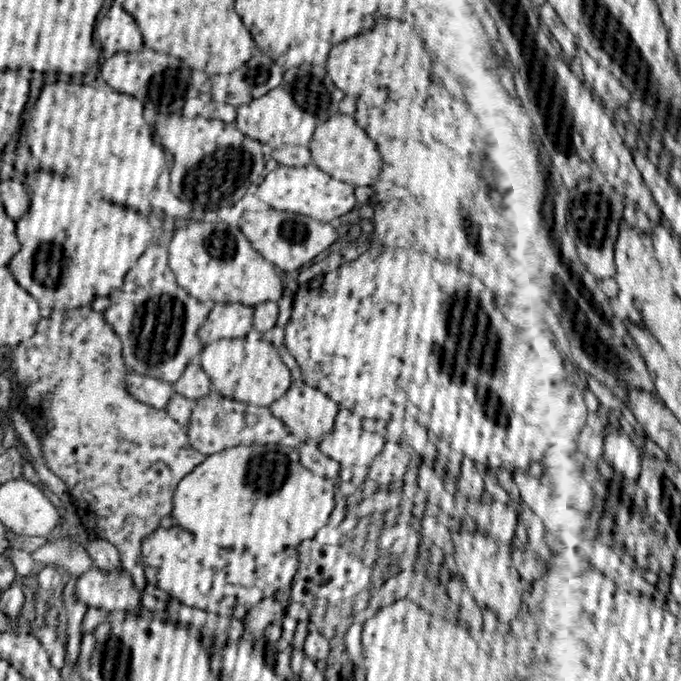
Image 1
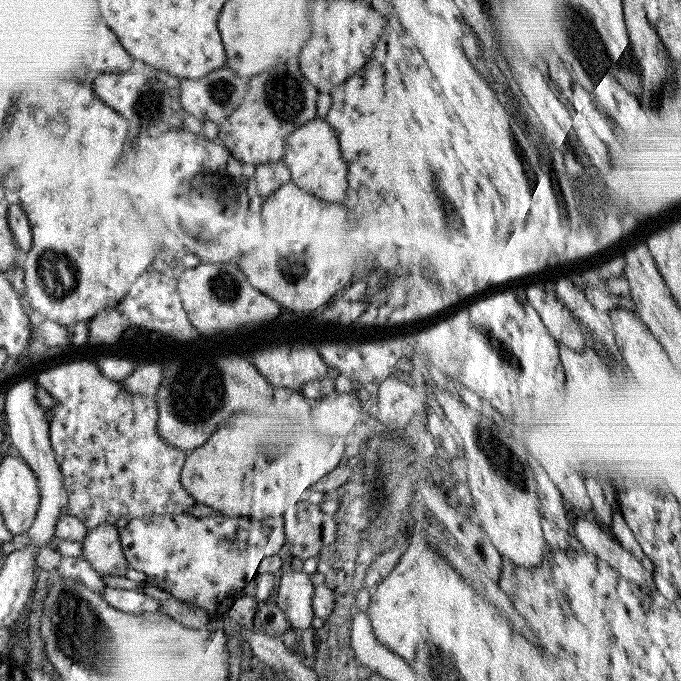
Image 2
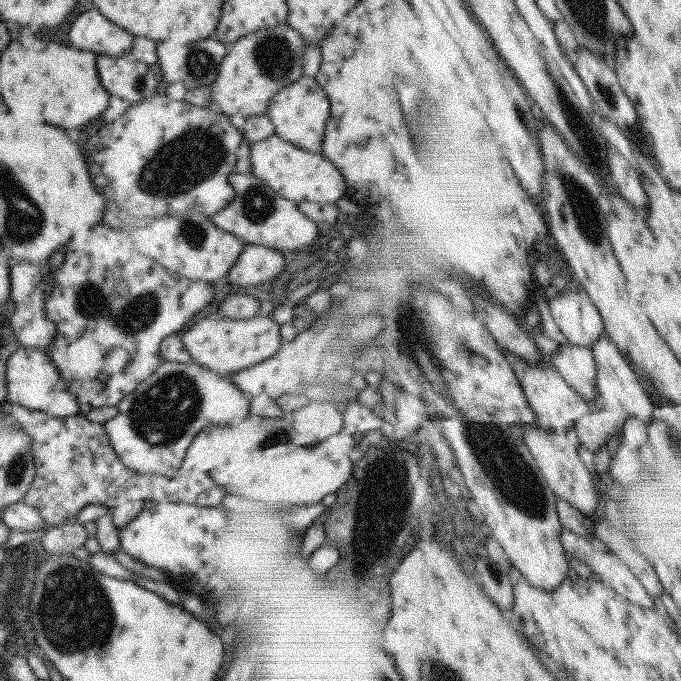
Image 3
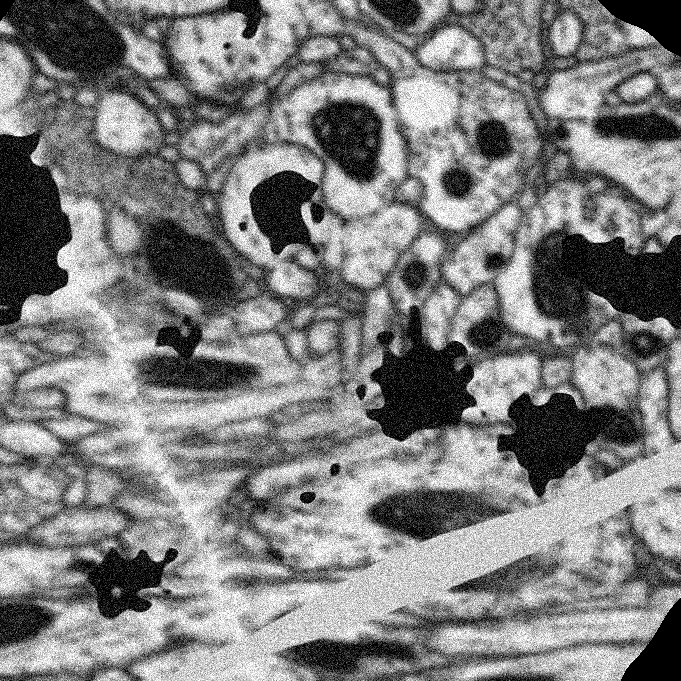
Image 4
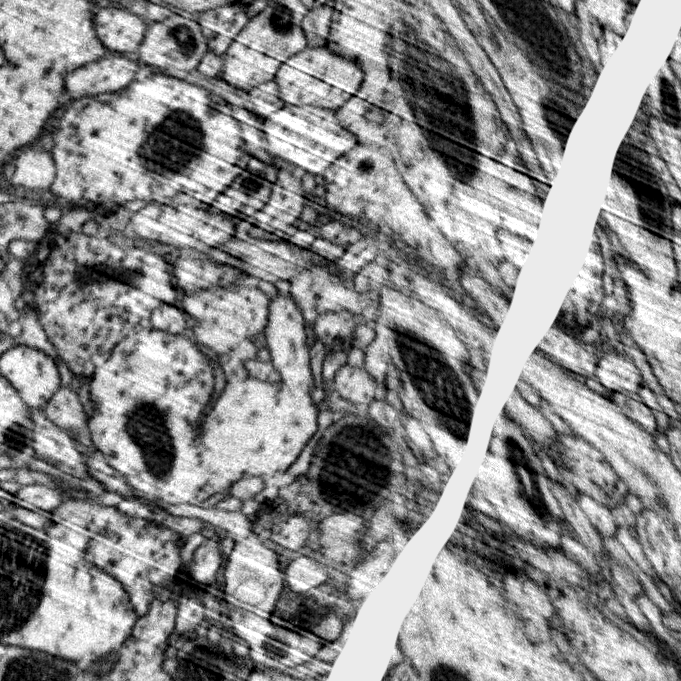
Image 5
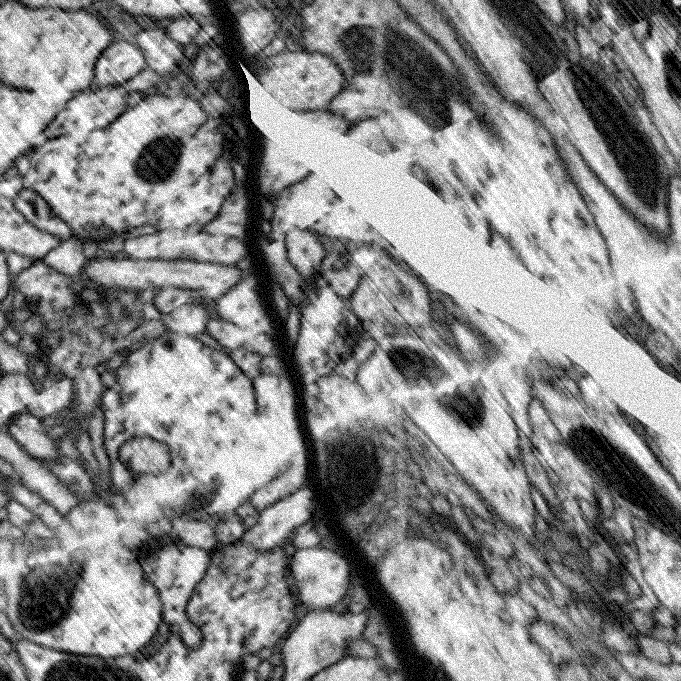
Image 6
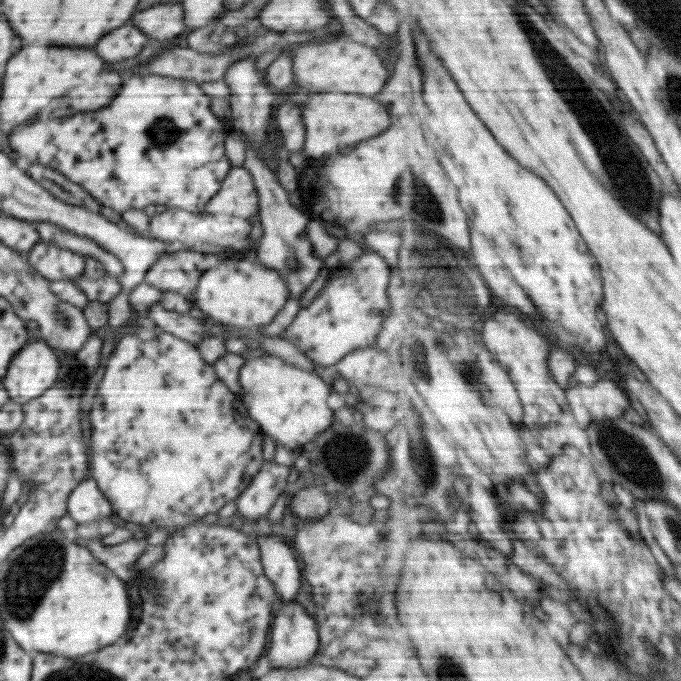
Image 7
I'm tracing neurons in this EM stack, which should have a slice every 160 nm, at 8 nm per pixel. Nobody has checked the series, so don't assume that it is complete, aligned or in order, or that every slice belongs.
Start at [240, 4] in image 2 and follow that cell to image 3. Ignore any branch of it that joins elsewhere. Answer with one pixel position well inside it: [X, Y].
[259, 5]

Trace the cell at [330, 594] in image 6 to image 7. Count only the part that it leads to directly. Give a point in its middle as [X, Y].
[279, 563]

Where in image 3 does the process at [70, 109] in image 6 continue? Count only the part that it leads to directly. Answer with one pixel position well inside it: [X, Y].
[124, 77]

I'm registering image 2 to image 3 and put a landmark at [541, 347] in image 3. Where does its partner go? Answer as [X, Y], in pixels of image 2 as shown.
[571, 310]

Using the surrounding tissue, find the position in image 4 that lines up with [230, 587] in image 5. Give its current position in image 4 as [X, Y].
[143, 103]

